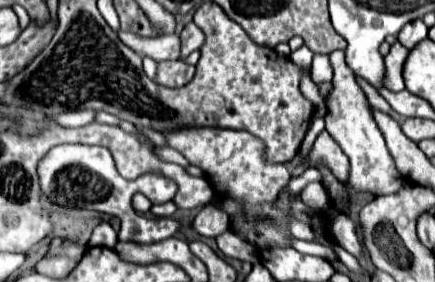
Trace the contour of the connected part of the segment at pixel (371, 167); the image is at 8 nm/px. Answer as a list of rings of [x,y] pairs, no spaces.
[[[333,51],[331,53],[331,65],[335,71],[335,83],[331,93],[325,97],[327,105],[327,115],[325,115],[325,129],[333,135],[333,139],[341,145],[345,155],[351,161],[351,173],[349,173],[349,185],[375,193],[375,195],[385,195],[385,193],[395,193],[403,185],[403,177],[399,171],[395,171],[395,163],[391,159],[391,153],[387,151],[385,139],[375,123],[371,119],[369,111],[369,101],[361,87],[355,83],[353,71],[345,63],[345,53],[343,51]]]

